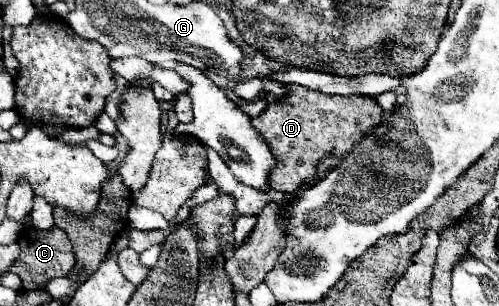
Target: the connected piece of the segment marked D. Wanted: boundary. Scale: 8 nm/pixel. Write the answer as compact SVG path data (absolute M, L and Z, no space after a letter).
M288 84L288 90L290 94L286 98L268 104L268 108L258 118L252 118L254 128L262 132L262 136L266 138L266 142L270 144L272 152L280 162L278 168L272 170L270 174L270 186L278 192L292 192L302 182L312 180L316 176L316 164L326 154L334 152L338 158L342 158L344 152L348 152L354 146L354 142L358 142L372 126L380 124L382 118L382 108L374 102L372 96L328 96L318 90L302 88L298 84Z

